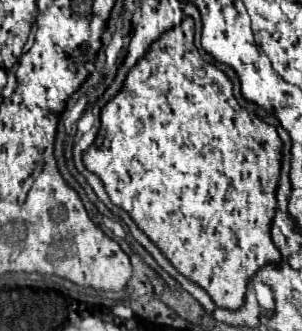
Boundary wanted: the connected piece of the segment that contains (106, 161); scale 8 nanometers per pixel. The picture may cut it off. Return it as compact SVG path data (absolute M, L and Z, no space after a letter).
M186 17L182 25L172 27L170 31L162 33L146 51L142 59L130 69L126 75L126 83L122 85L122 91L110 99L102 107L100 113L100 131L94 139L94 145L84 153L84 165L88 171L96 173L100 181L104 183L106 193L110 195L110 201L118 207L122 207L134 223L148 235L148 239L164 253L164 257L176 267L178 273L182 273L186 279L200 285L218 307L226 307L230 311L236 311L246 301L246 285L248 281L260 271L262 267L274 263L282 263L280 251L274 247L274 241L270 239L270 219L274 215L274 187L278 187L280 181L280 169L282 169L282 139L276 133L276 127L264 123L256 113L244 109L238 105L230 79L220 73L214 65L206 63L202 55L198 53L198 47L194 45L194 21L192 17Z

